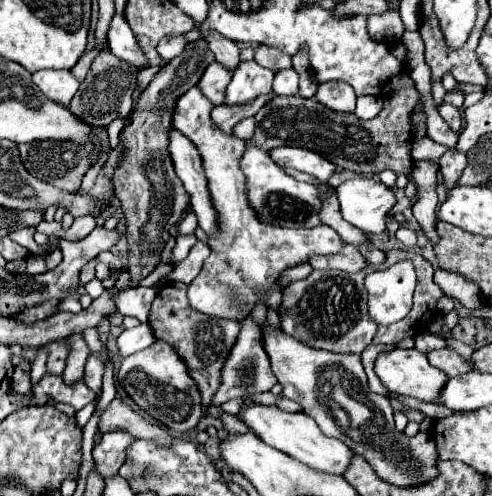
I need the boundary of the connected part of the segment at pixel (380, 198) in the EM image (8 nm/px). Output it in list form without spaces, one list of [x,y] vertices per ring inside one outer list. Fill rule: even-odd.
[[[375,178],[347,180],[337,188],[341,214],[367,234],[381,234],[397,198],[391,188]]]

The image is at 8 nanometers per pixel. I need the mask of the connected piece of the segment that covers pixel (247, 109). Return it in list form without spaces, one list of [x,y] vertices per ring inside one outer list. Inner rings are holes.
[[[267,94],[267,96],[257,96],[255,100],[249,100],[245,104],[231,104],[231,106],[215,106],[211,112],[213,122],[223,130],[223,132],[231,132],[233,126],[249,116],[255,116],[259,112],[259,108],[269,102],[275,94]]]

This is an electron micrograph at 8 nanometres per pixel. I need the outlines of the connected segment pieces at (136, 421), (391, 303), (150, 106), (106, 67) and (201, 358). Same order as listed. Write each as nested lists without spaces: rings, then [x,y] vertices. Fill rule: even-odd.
[[[115,398],[99,416],[99,432],[113,432],[113,430],[123,430],[131,432],[135,438],[147,438],[147,440],[157,440],[159,444],[169,444],[171,436],[167,430],[149,424],[145,418],[141,418],[137,412],[133,412],[123,400]]]
[[[409,260],[391,266],[385,272],[373,272],[365,280],[369,318],[389,326],[399,322],[411,310],[415,290],[415,268]]]
[[[203,38],[187,44],[181,56],[167,62],[151,80],[151,84],[141,92],[135,110],[131,112],[125,128],[121,132],[123,156],[113,172],[115,196],[121,202],[121,210],[127,220],[127,240],[129,240],[129,264],[127,272],[131,276],[129,288],[137,288],[139,282],[149,276],[161,262],[163,246],[169,240],[169,230],[177,226],[189,206],[187,190],[183,182],[175,176],[173,160],[169,156],[169,132],[173,126],[175,102],[201,80],[205,68],[213,62],[211,50]]]
[[[99,52],[91,62],[89,74],[85,82],[79,86],[75,100],[71,102],[71,114],[83,120],[89,126],[109,126],[115,118],[127,118],[133,108],[133,90],[137,88],[137,72],[139,68],[127,60],[117,58],[109,52]]]
[[[169,282],[157,292],[157,298],[151,306],[151,316],[149,316],[149,326],[153,318],[153,334],[159,340],[165,340],[171,344],[177,354],[185,360],[189,376],[195,380],[199,392],[201,392],[201,402],[203,402],[203,416],[209,416],[209,406],[211,406],[211,396],[219,388],[221,380],[221,368],[227,360],[227,354],[231,346],[237,340],[239,334],[239,322],[233,320],[211,320],[209,316],[203,316],[199,312],[191,312],[191,306],[187,304],[187,284],[181,282]]]

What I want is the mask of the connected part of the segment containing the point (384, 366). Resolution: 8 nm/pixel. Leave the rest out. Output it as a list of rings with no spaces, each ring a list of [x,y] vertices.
[[[393,350],[389,354],[381,354],[375,362],[375,372],[377,376],[381,378],[381,382],[393,392],[393,394],[399,394],[399,396],[411,396],[411,398],[417,398],[417,400],[423,400],[423,402],[431,402],[431,404],[439,404],[441,400],[441,390],[443,386],[447,384],[449,376],[439,370],[439,368],[433,368],[427,360],[427,356],[419,350]]]

